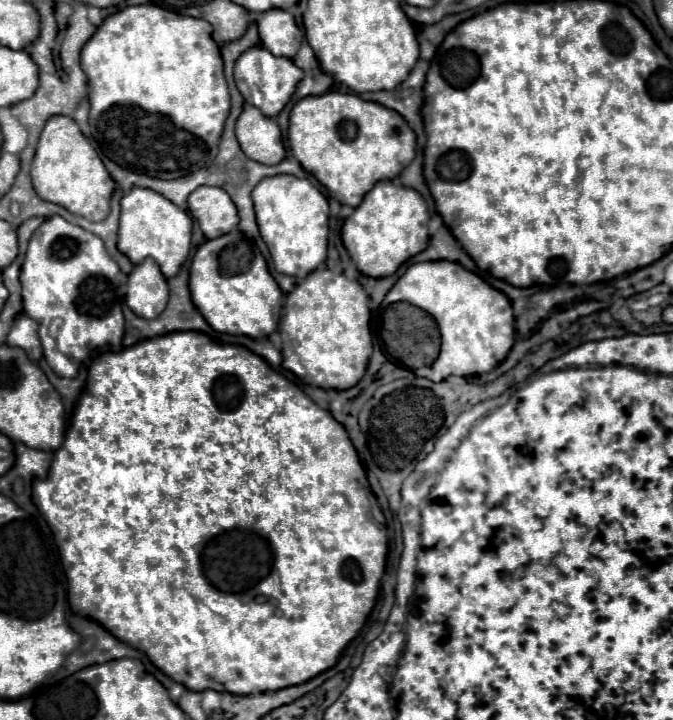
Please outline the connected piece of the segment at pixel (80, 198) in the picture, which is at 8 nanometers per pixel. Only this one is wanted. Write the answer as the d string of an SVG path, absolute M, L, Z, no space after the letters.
M55 115L47 121L31 163L31 181L41 199L57 203L75 215L89 221L103 221L109 215L109 201L115 181L71 117Z

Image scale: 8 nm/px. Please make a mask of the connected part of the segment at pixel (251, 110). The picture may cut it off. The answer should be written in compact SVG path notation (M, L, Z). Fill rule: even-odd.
M245 105L235 127L243 153L263 165L277 165L285 157L281 131L275 119L265 117L257 107Z

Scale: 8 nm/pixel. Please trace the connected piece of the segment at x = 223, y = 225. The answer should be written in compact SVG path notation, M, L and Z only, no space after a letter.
M199 187L189 195L187 203L207 239L225 235L239 223L235 203L221 187Z

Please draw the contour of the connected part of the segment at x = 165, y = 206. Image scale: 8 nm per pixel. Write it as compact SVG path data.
M131 187L127 195L121 199L121 217L119 217L119 251L131 259L131 263L141 263L145 257L151 257L159 263L163 275L175 277L185 263L191 249L191 217L171 203L167 197L157 191Z

